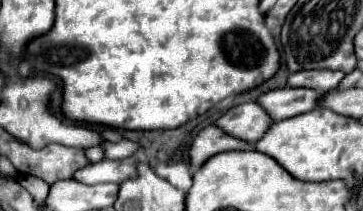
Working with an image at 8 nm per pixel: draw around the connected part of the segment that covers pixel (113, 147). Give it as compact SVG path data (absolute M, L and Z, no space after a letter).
M118 141L118 143L104 143L104 149L106 149L106 159L126 159L138 151L142 151L142 145L134 143L134 141Z

